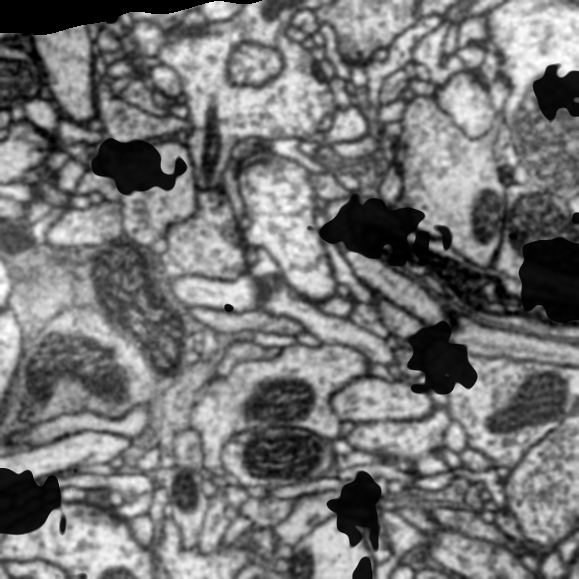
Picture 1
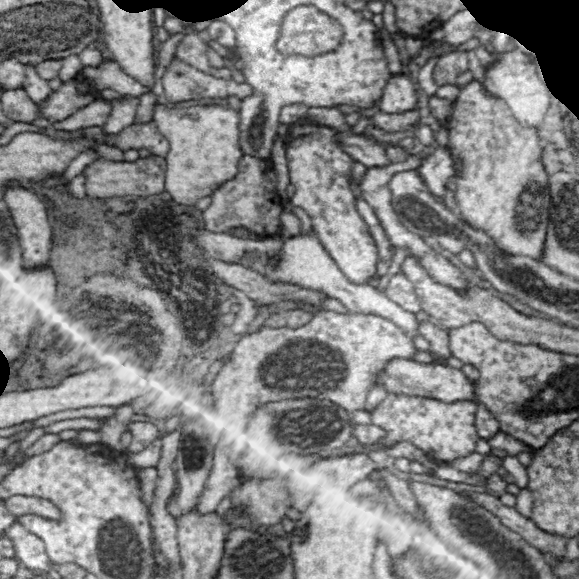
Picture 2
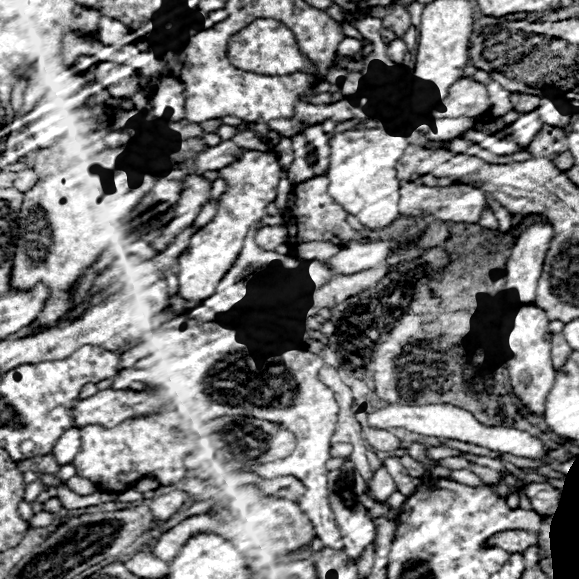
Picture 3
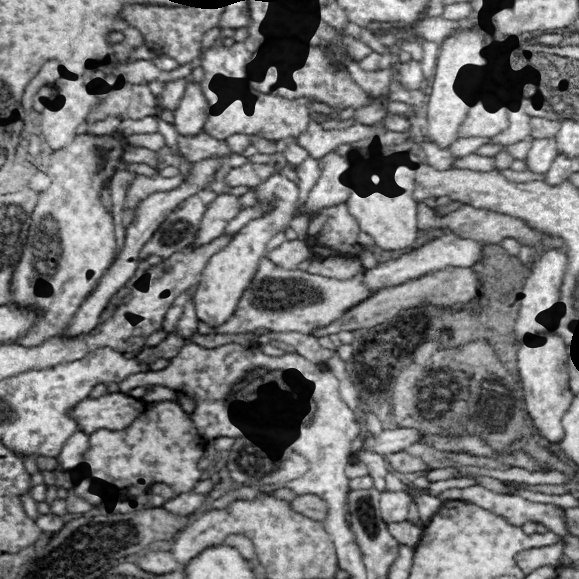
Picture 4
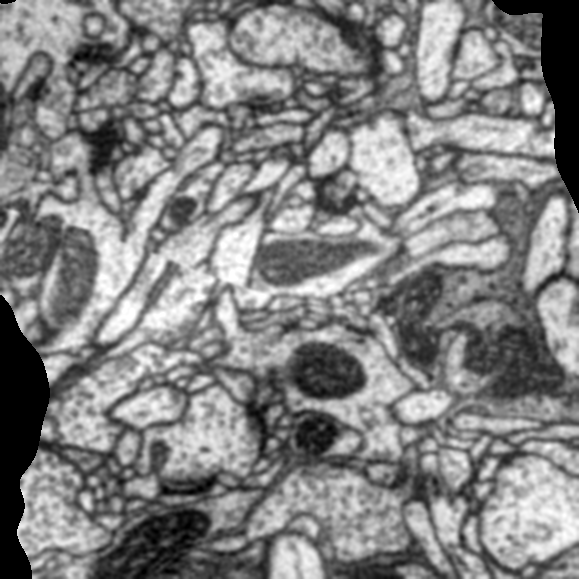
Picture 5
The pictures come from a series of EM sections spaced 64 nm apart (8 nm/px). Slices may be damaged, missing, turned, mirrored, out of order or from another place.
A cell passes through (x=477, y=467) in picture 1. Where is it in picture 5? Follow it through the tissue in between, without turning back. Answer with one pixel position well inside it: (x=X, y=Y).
(x=88, y=462)

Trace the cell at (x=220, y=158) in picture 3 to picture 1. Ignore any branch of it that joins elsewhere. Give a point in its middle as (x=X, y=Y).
(x=325, y=185)

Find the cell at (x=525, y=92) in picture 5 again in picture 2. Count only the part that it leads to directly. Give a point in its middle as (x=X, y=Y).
(x=37, y=89)

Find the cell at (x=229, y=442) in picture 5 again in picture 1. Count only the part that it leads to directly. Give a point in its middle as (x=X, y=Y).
(x=415, y=439)

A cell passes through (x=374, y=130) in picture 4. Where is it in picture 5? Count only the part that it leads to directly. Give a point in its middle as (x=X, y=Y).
(x=317, y=104)

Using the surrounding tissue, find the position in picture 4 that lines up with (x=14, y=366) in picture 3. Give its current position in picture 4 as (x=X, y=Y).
(x=25, y=368)

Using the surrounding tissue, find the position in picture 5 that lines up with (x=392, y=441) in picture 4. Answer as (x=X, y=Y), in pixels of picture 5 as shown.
(x=445, y=400)

